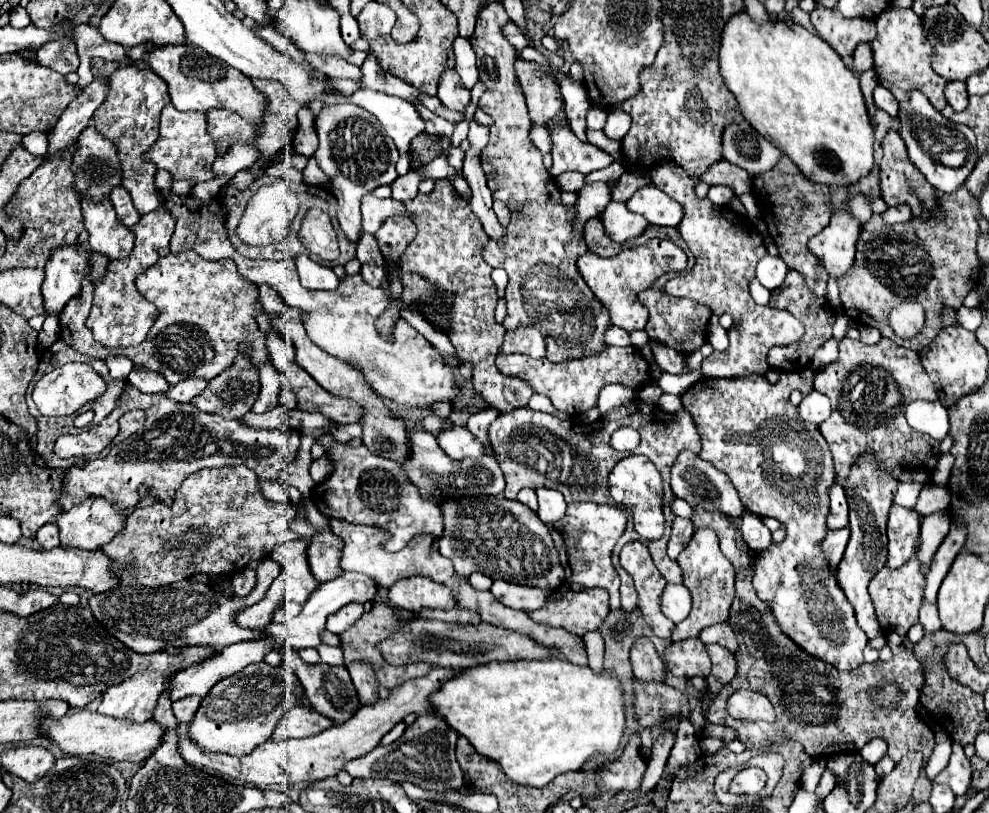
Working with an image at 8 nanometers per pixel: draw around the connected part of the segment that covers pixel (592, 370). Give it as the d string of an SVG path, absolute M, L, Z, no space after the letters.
M604 347L596 355L562 361L562 363L552 363L548 359L532 359L530 355L524 353L498 355L496 367L500 369L502 375L510 375L526 381L534 389L534 393L542 393L550 397L552 405L570 417L580 417L582 413L590 411L596 405L596 395L600 393L600 387L608 383L626 385L630 389L642 389L654 381L650 375L648 361L636 347Z

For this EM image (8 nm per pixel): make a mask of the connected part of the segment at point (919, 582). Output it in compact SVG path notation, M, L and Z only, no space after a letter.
M914 555L900 569L890 571L888 567L884 567L882 571L874 575L874 579L870 581L870 597L876 607L876 617L884 633L906 635L908 629L914 623L918 623L918 609L922 605L922 589L924 589L924 573L922 573L922 563L918 555Z

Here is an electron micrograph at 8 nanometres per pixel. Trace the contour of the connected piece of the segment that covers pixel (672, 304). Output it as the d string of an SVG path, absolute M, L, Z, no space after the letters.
M658 279L652 287L644 289L638 293L638 301L650 311L650 319L646 323L646 333L654 337L656 341L672 347L680 355L690 355L698 351L706 343L706 331L708 331L708 321L712 317L710 307L704 307L692 299L682 299L682 297L672 297L662 291L662 285L666 279Z

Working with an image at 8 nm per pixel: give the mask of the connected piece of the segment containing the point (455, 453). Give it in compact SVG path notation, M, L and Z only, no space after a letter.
M466 427L444 429L438 435L438 445L452 459L466 459L466 457L478 459L478 457L484 455L482 441L476 435L472 435Z

